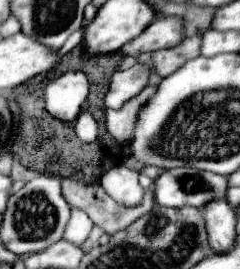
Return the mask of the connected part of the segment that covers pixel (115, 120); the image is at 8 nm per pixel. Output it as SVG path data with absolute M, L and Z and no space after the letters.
M148 85L142 93L126 101L120 109L106 109L106 131L118 141L118 143L128 143L132 139L132 125L136 123L138 109L152 97L156 91L156 85Z

